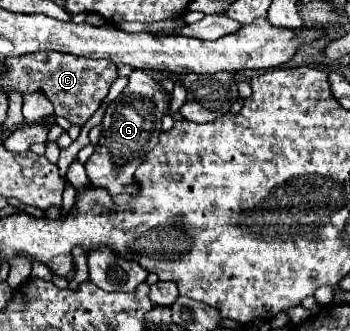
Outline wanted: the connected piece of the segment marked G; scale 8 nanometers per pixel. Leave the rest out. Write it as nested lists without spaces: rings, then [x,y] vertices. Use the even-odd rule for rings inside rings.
[[[132,71],[128,79],[130,81],[126,89],[106,109],[106,115],[102,121],[104,133],[96,145],[94,155],[84,165],[90,185],[104,187],[106,191],[110,191],[110,195],[138,193],[134,173],[138,169],[138,163],[142,163],[142,159],[146,157],[146,153],[156,147],[158,135],[162,131],[160,119],[168,113],[168,107],[170,107],[170,95],[148,73]]]

